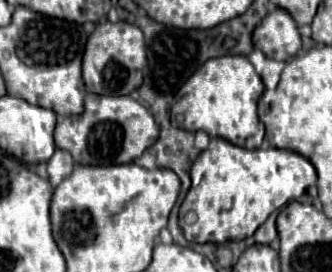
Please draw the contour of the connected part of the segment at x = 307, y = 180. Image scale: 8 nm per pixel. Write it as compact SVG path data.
M259 129L258 133L245 143L246 148L234 146L224 138L212 138L208 148L200 152L190 169L191 187L186 200L179 209L179 224L183 228L185 238L190 242L206 244L224 244L226 240L244 240L256 232L260 224L278 208L288 204L290 200L300 198L312 184L316 184L316 170L314 166L300 154L292 150L280 150L280 148L259 148L265 130Z

